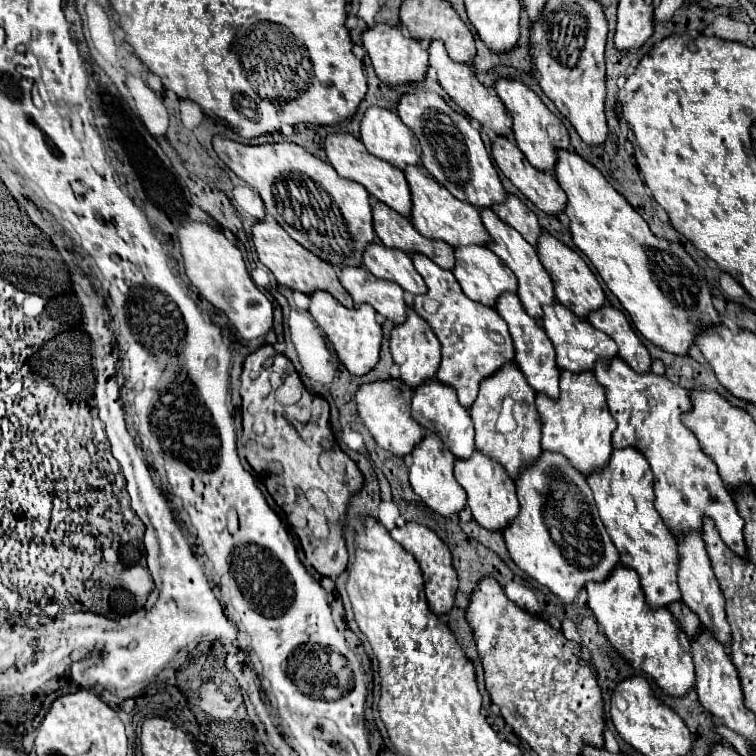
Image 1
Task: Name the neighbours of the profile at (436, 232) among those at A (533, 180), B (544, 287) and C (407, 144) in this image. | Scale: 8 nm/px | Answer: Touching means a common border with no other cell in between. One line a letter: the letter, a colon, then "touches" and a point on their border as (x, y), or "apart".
A: apart
B: touches (484, 227)
C: touches (411, 164)

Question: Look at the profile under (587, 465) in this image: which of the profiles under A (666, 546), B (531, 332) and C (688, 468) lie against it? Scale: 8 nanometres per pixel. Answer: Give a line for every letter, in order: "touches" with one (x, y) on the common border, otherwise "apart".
A: touches (603, 464)
B: touches (558, 388)
C: touches (607, 407)

